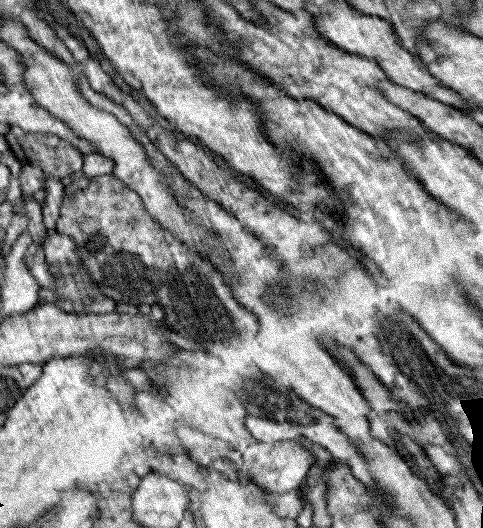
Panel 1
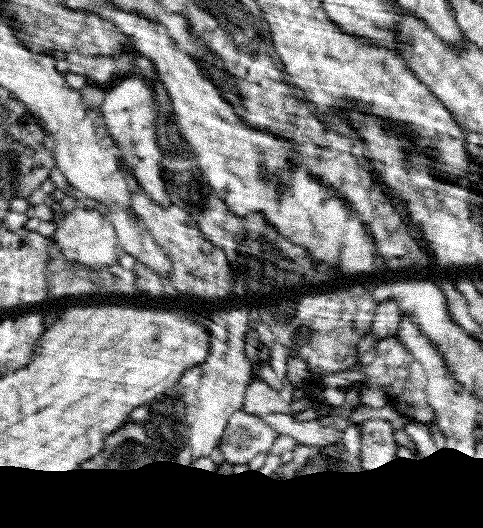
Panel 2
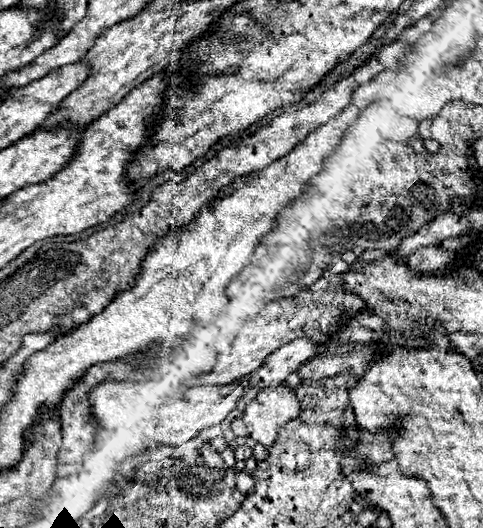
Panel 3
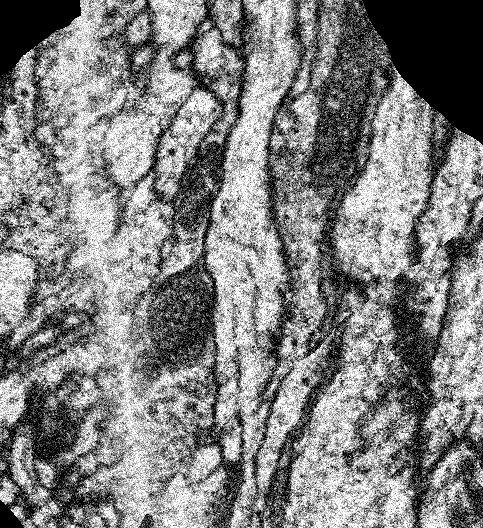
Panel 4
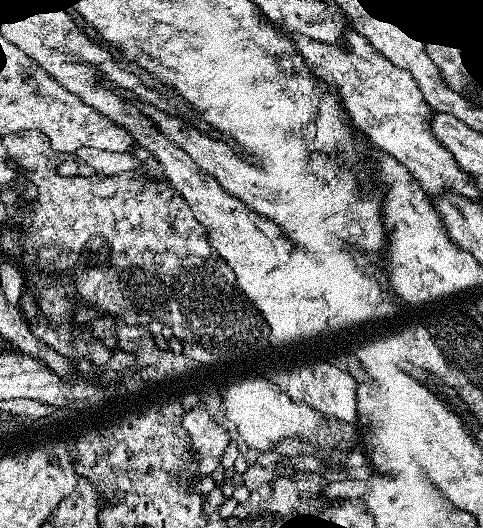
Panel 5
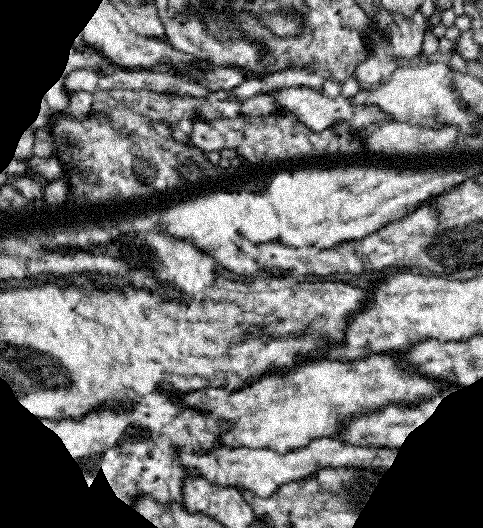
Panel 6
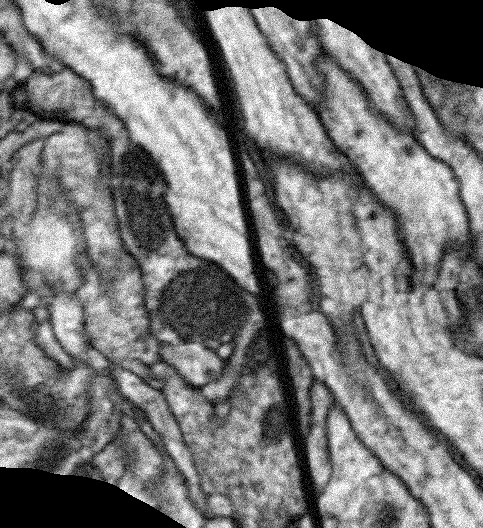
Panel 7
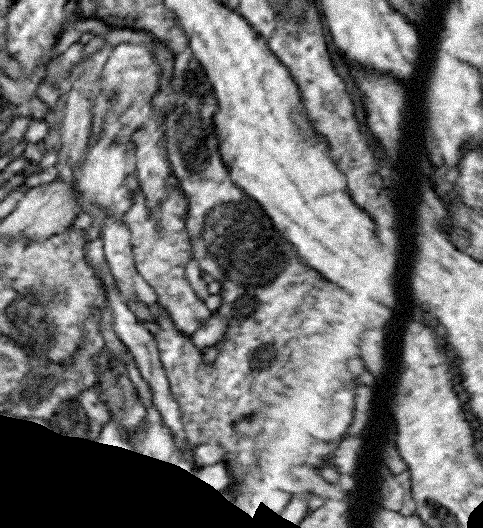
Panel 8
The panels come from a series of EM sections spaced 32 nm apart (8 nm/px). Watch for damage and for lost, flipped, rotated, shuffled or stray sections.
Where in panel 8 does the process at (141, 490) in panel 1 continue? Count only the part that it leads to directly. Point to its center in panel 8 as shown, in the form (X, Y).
(41, 213)

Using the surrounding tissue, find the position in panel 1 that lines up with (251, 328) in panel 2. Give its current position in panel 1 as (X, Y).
(91, 307)

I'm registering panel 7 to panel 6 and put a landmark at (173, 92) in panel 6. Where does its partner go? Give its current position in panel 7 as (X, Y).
(170, 414)

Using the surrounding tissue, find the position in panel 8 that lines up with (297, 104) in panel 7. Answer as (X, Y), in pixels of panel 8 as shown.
(395, 22)

